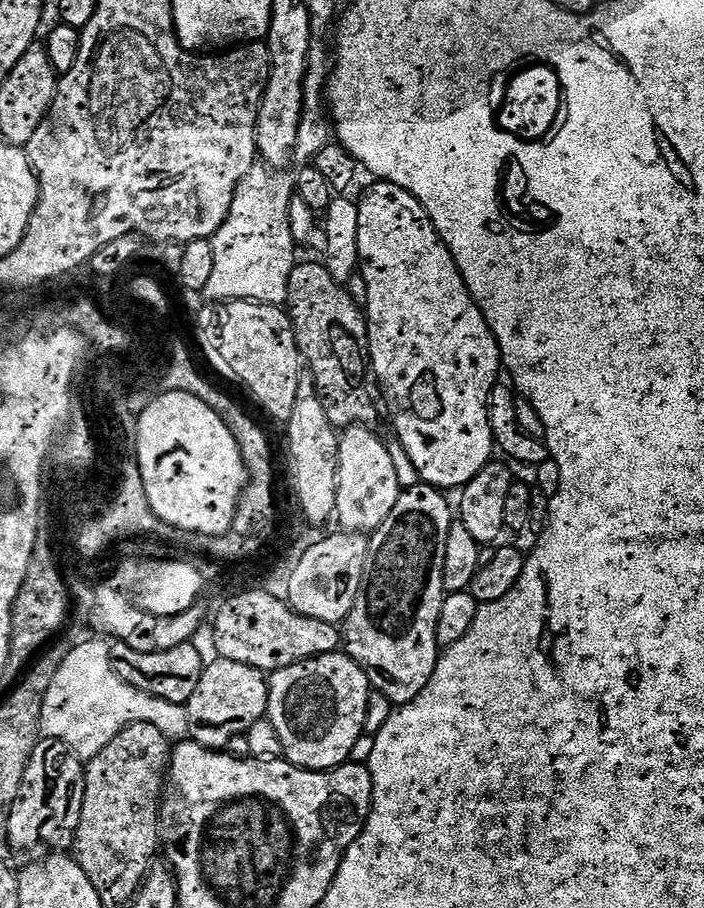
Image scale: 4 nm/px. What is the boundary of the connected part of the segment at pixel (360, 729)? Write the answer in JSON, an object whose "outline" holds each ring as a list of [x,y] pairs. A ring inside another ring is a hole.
{"outline":[[[347,651],[327,652],[312,660],[304,660],[271,673],[269,683],[269,704],[267,719],[272,719],[272,728],[284,747],[283,759],[299,768],[309,768],[312,772],[330,772],[353,759],[352,751],[368,724],[368,692],[370,685],[364,669],[348,655]]]}

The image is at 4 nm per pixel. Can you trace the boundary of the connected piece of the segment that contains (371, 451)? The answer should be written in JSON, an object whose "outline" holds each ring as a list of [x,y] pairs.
{"outline":[[[352,425],[339,435],[339,466],[337,480],[337,502],[335,515],[345,531],[370,534],[393,512],[400,500],[401,487],[394,460],[390,457],[387,443],[380,440],[367,425]]]}

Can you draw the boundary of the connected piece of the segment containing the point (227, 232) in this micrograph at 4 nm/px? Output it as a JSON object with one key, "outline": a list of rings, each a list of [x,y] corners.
{"outline":[[[257,162],[238,182],[229,214],[210,240],[214,266],[210,271],[210,280],[202,291],[205,297],[209,296],[209,301],[253,300],[259,304],[287,305],[290,274],[298,263],[298,257],[296,257],[298,245],[296,239],[292,237],[288,217],[288,207],[294,198],[294,180],[291,175],[288,177],[288,174],[287,171],[273,170]]]}

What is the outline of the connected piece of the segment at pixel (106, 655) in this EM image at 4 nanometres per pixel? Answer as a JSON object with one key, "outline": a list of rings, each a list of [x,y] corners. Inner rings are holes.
{"outline":[[[84,638],[75,646],[69,647],[67,654],[64,655],[63,662],[58,666],[58,670],[50,682],[50,690],[46,690],[46,698],[40,715],[41,733],[49,741],[59,742],[66,745],[67,748],[71,748],[85,762],[98,755],[106,746],[110,746],[110,742],[114,742],[114,738],[118,738],[118,734],[131,724],[158,726],[158,730],[162,730],[162,734],[166,734],[168,739],[173,742],[185,739],[189,735],[190,727],[187,707],[164,701],[160,697],[152,696],[150,693],[136,688],[130,682],[124,681],[115,672],[109,641],[104,638],[98,639],[102,640]]]}

